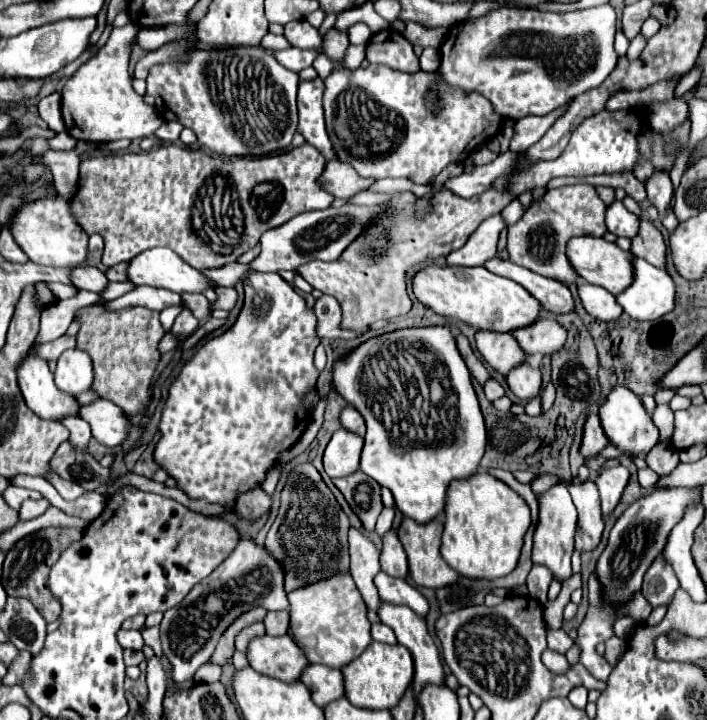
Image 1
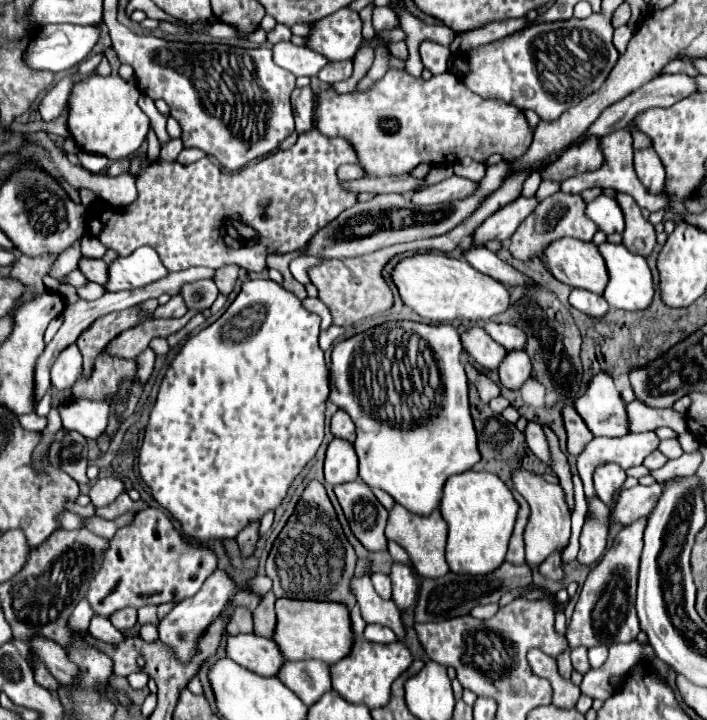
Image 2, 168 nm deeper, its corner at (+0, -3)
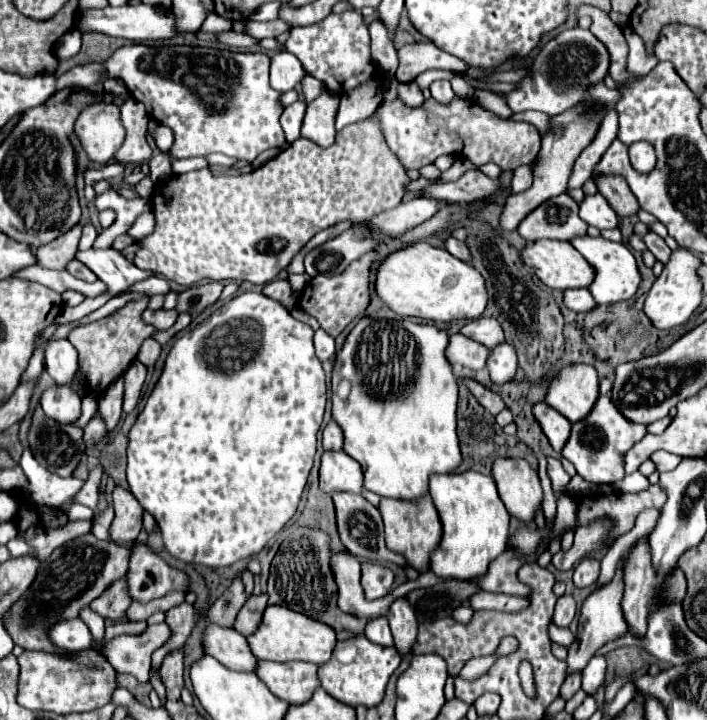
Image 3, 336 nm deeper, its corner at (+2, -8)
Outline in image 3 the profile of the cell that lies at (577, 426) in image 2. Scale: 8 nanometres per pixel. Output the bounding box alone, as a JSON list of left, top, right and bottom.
[534,403,572,453]

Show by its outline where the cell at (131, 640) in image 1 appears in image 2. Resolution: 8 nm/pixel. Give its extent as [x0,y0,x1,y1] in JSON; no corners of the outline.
[88,616,126,644]

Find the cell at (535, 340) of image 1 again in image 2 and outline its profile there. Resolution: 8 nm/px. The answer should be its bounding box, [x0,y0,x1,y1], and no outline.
[482,320,526,350]

